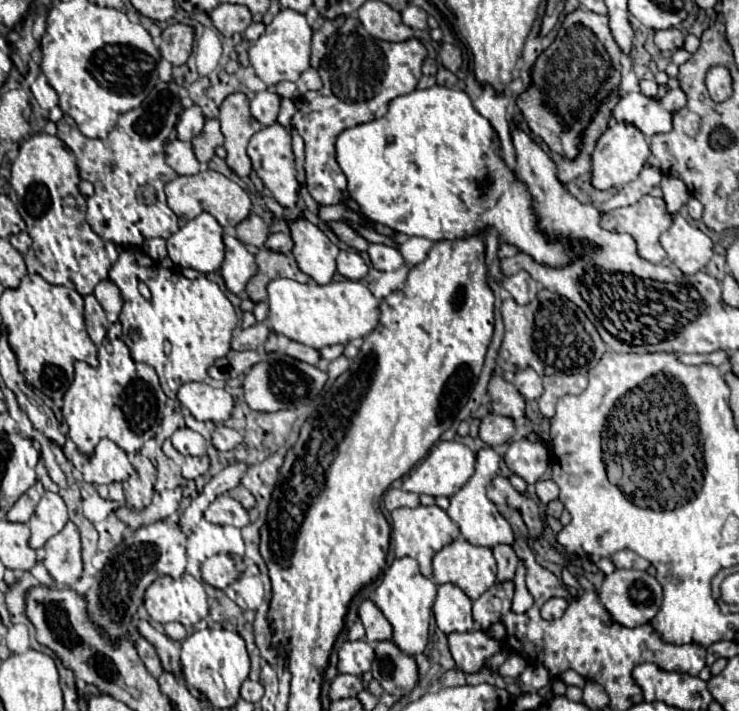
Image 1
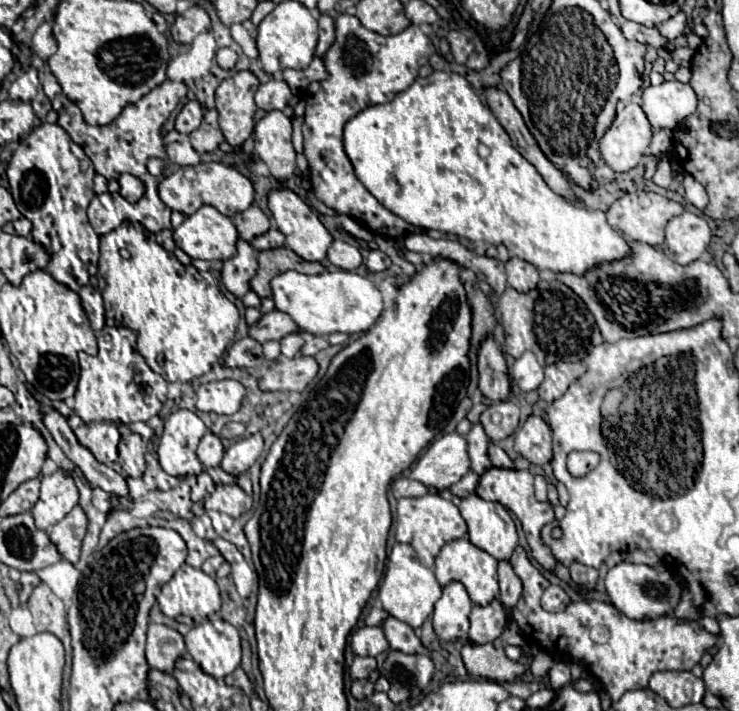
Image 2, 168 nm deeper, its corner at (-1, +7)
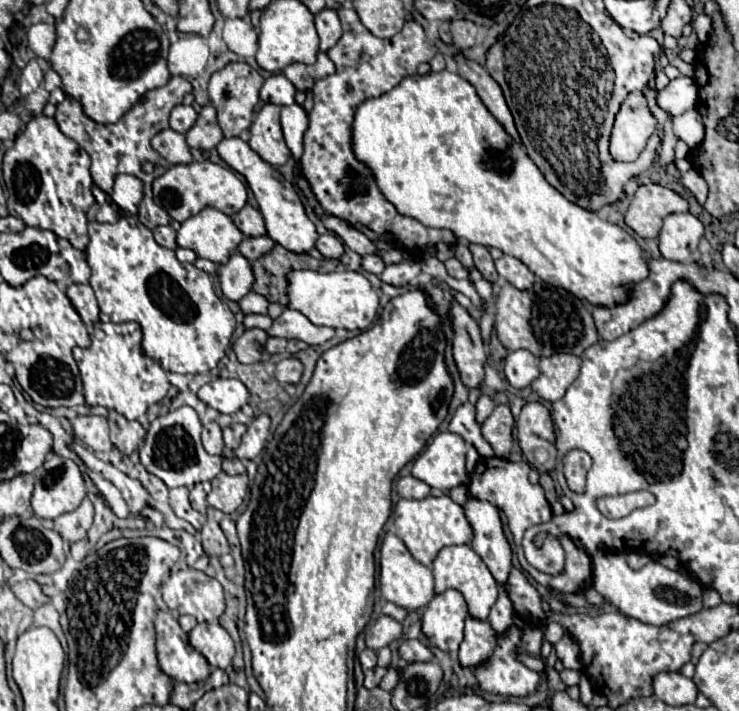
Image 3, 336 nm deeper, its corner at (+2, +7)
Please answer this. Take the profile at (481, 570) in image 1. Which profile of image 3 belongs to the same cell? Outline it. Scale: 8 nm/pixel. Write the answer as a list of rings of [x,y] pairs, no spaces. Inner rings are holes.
[[[463,544],[463,546],[445,546],[437,554],[437,558],[433,560],[433,576],[435,576],[435,592],[437,594],[445,592],[449,588],[455,588],[463,594],[471,616],[481,618],[481,620],[487,618],[491,606],[497,600],[497,580],[489,572],[485,562],[473,552],[471,546],[467,546],[467,544]]]

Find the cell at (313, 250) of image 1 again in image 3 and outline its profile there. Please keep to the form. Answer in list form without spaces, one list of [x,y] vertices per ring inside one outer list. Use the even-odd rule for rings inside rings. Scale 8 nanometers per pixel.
[[[223,138],[217,144],[217,152],[219,156],[239,174],[243,174],[255,194],[255,200],[259,204],[259,210],[263,214],[265,226],[267,226],[267,236],[271,236],[277,244],[281,244],[283,248],[295,252],[295,254],[307,254],[309,250],[315,248],[315,242],[319,238],[315,224],[307,218],[303,202],[299,198],[299,194],[295,192],[293,184],[287,182],[273,166],[269,166],[265,160],[261,160],[261,156],[257,152],[253,152],[249,148],[247,142],[243,142],[241,138]]]

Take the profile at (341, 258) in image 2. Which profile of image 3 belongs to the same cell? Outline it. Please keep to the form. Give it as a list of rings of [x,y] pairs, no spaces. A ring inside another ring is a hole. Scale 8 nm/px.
[[[333,234],[319,236],[315,248],[317,248],[325,258],[335,258],[335,260],[339,260],[339,258],[345,254],[343,242],[341,242],[337,236],[333,236]]]

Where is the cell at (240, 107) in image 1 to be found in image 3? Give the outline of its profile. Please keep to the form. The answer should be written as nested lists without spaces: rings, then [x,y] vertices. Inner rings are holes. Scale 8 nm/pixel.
[[[231,62],[223,70],[215,72],[209,80],[209,98],[213,108],[217,110],[217,122],[225,134],[225,138],[241,136],[245,130],[249,130],[253,122],[253,108],[259,102],[259,90],[263,86],[263,76],[253,70],[245,62]]]

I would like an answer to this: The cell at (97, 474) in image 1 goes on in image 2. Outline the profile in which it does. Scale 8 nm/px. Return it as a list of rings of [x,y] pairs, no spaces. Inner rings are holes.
[[[94,422],[94,424],[80,424],[74,430],[78,442],[86,446],[94,458],[102,464],[112,464],[118,460],[118,442],[120,432],[112,422]]]

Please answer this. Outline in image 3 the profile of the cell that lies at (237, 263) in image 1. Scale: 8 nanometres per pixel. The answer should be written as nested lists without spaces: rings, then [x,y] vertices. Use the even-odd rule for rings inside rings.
[[[235,252],[229,262],[219,268],[219,282],[225,298],[235,302],[241,300],[253,286],[253,270],[249,260],[241,252]]]

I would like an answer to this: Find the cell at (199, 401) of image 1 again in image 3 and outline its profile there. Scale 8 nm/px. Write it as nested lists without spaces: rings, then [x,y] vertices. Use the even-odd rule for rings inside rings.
[[[217,378],[207,382],[197,392],[199,400],[215,408],[221,414],[233,414],[243,404],[249,402],[249,392],[241,380],[235,378]]]

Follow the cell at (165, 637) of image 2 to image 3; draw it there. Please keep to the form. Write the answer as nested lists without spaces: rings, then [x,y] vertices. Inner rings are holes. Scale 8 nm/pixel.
[[[165,610],[157,612],[155,618],[157,632],[157,660],[159,668],[179,682],[199,682],[209,676],[207,660],[189,646],[187,634],[181,630],[179,622]]]

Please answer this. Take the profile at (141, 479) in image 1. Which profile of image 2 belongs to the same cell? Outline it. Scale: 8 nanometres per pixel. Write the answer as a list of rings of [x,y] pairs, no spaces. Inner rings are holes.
[[[126,434],[122,436],[120,444],[118,444],[118,462],[122,464],[122,468],[126,470],[128,476],[132,478],[140,478],[144,468],[146,468],[146,444],[142,442],[142,438],[138,434]]]

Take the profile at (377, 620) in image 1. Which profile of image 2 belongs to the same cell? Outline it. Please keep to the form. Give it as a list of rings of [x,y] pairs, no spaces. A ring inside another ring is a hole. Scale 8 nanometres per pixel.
[[[390,616],[388,620],[384,620],[382,628],[384,628],[384,634],[386,634],[392,650],[400,650],[404,654],[422,654],[422,652],[426,652],[424,644],[420,642],[420,638],[414,634],[414,630],[406,622],[400,622],[398,618]]]

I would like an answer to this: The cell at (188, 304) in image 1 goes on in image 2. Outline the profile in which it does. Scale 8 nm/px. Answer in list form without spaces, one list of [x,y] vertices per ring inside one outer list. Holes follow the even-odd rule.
[[[124,222],[124,224],[120,224],[116,230],[112,230],[112,232],[104,234],[104,236],[100,236],[100,262],[98,262],[98,274],[96,274],[96,278],[98,278],[98,288],[100,288],[100,292],[102,292],[104,302],[114,310],[114,320],[116,320],[116,324],[118,324],[118,326],[128,326],[128,328],[132,328],[132,330],[138,332],[138,344],[136,344],[136,346],[138,346],[138,352],[144,356],[146,364],[148,364],[154,372],[158,372],[160,376],[164,376],[168,382],[176,382],[176,380],[190,382],[190,380],[194,380],[194,378],[198,378],[198,376],[202,376],[202,374],[208,374],[208,372],[212,370],[212,364],[216,364],[216,362],[222,358],[224,350],[226,350],[228,344],[234,340],[240,314],[238,314],[238,308],[220,292],[218,280],[216,280],[210,272],[200,272],[200,270],[196,270],[192,264],[190,264],[190,266],[180,264],[180,262],[176,260],[176,256],[174,256],[172,252],[164,250],[164,248],[156,242],[154,234],[148,232],[148,230],[146,230],[142,224],[138,224],[138,222]],[[122,250],[126,250],[128,256],[122,254]],[[160,354],[164,354],[164,362],[162,362],[162,364],[158,362],[158,356],[160,356]]]

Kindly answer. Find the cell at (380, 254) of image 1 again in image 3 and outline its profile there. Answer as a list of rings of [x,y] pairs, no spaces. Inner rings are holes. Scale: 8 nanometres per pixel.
[[[363,256],[363,268],[367,272],[373,272],[375,276],[381,276],[381,272],[385,270],[385,262],[381,256]]]

